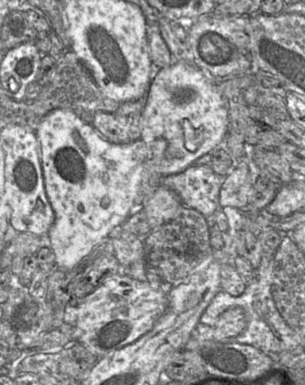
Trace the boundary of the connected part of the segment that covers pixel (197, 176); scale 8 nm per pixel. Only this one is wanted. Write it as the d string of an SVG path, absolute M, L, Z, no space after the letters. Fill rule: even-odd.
M205 164L192 165L180 173L164 176L160 184L174 191L185 207L197 210L207 219L220 209L223 180L224 177Z

